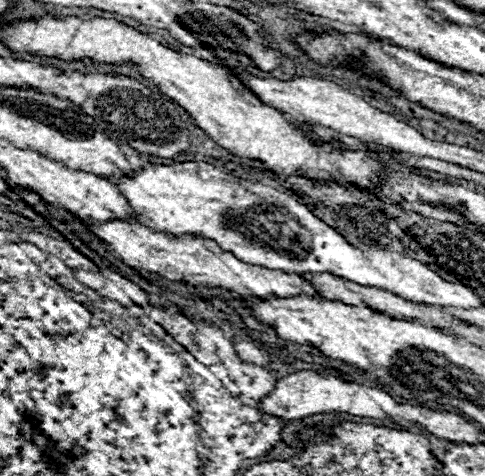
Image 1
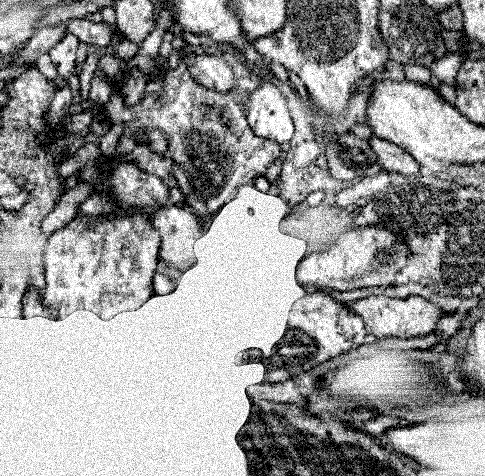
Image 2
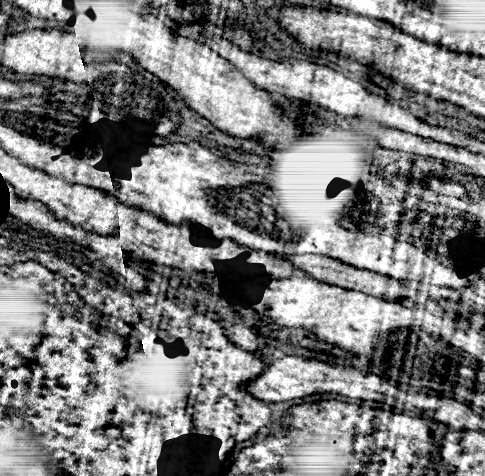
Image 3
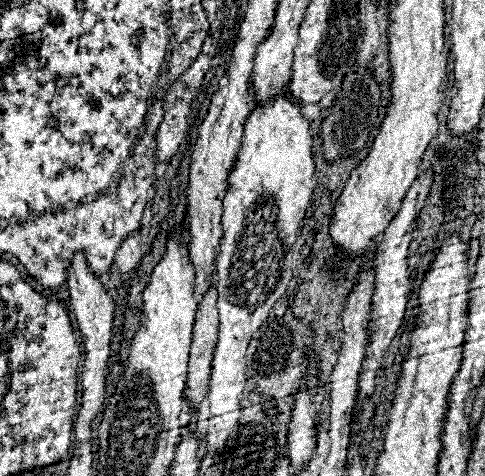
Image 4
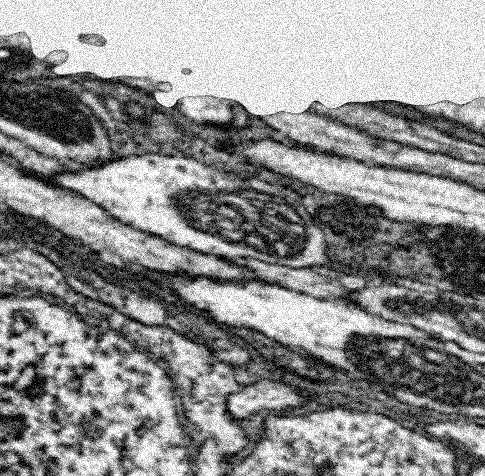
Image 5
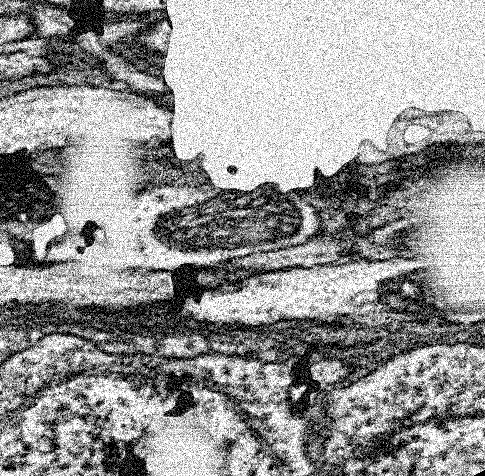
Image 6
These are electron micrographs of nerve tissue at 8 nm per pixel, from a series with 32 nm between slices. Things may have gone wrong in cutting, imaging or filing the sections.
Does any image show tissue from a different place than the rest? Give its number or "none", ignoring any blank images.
2

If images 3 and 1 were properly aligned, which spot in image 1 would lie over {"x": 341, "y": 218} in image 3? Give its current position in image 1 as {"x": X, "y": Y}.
{"x": 346, "y": 235}

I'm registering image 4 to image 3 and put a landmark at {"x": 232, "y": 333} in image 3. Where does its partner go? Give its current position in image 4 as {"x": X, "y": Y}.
{"x": 131, "y": 247}

